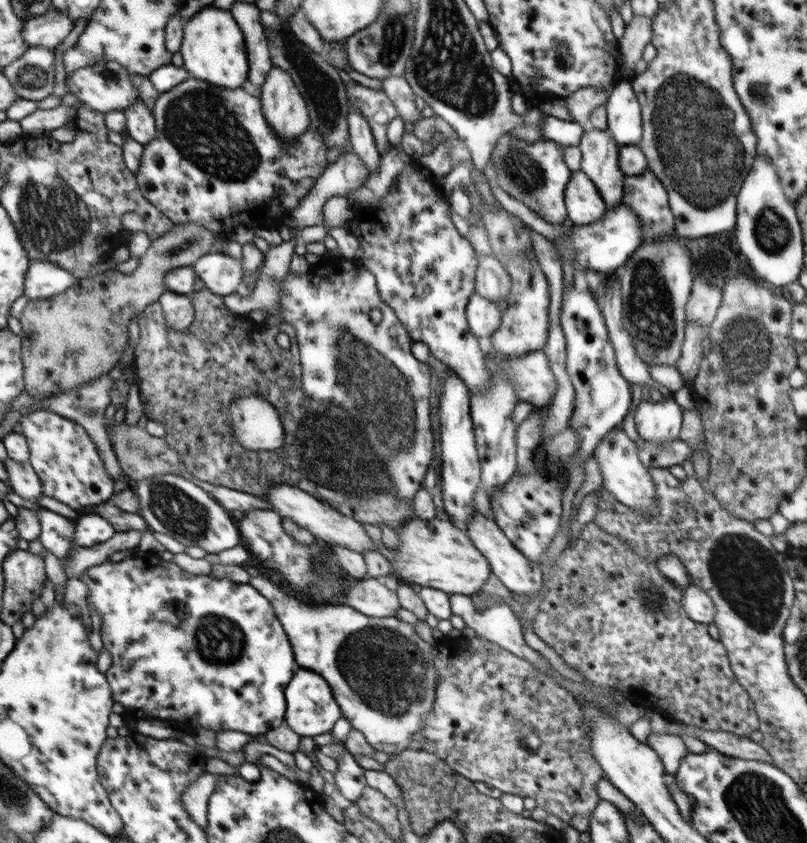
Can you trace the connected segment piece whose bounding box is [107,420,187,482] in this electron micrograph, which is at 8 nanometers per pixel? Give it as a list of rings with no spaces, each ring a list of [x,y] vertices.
[[[114,420],[114,425],[107,433],[122,473],[136,482],[150,479],[157,475],[180,476],[187,468],[187,463],[183,461],[183,456],[170,442],[167,442],[164,437],[151,436],[146,429],[142,430],[138,426],[128,426],[126,422],[117,423]]]

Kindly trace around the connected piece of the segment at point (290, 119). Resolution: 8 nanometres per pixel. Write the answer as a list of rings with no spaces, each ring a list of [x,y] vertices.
[[[280,67],[271,69],[259,99],[271,129],[283,142],[293,142],[311,126],[304,97],[290,74]]]

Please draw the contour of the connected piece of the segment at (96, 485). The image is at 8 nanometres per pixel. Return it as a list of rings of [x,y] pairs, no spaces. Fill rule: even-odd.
[[[46,410],[25,414],[19,422],[29,447],[29,464],[42,478],[44,496],[56,498],[75,511],[110,501],[115,482],[104,468],[96,444],[80,424]]]

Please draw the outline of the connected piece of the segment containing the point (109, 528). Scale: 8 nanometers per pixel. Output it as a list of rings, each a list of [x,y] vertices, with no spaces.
[[[94,513],[80,515],[76,519],[75,528],[76,545],[84,548],[107,543],[108,540],[115,537],[114,532],[116,532],[111,521]]]

